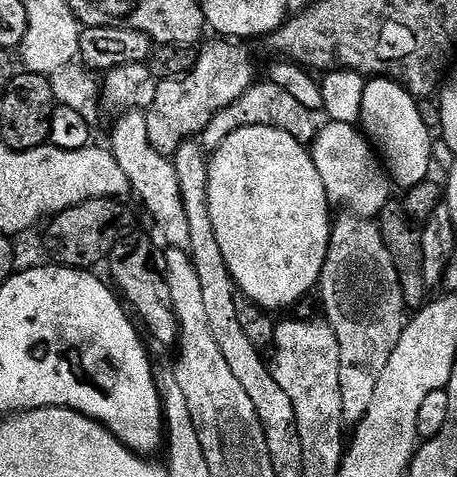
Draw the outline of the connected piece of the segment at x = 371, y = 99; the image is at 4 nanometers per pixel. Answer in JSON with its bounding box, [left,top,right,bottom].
[360,77,435,191]

